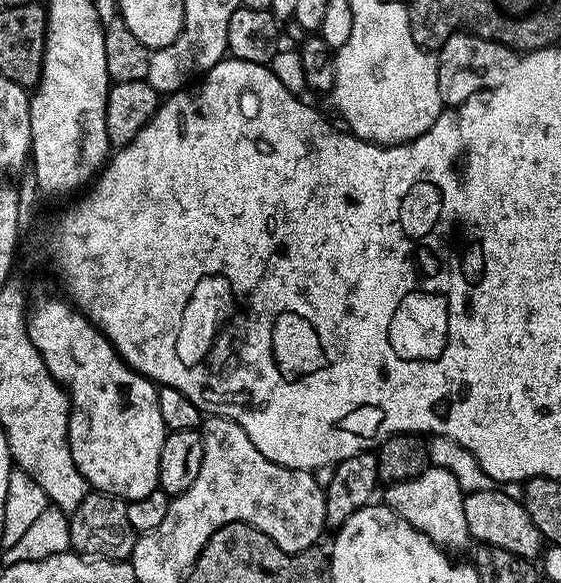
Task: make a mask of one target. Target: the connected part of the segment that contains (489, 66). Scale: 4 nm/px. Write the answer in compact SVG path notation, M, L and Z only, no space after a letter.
M454 33L444 41L438 51L438 92L445 107L451 108L470 100L479 90L487 90L507 71L516 65L517 55L501 42L491 42L478 34Z

